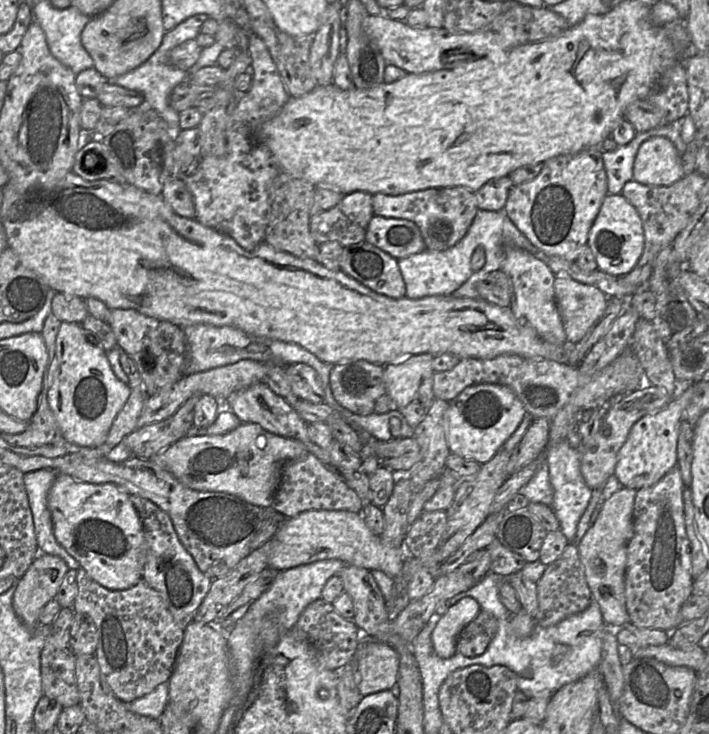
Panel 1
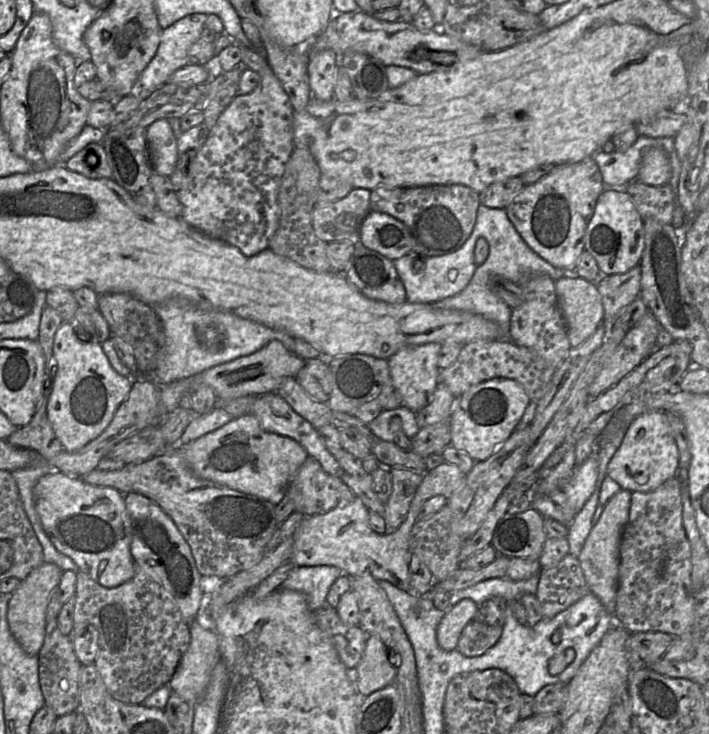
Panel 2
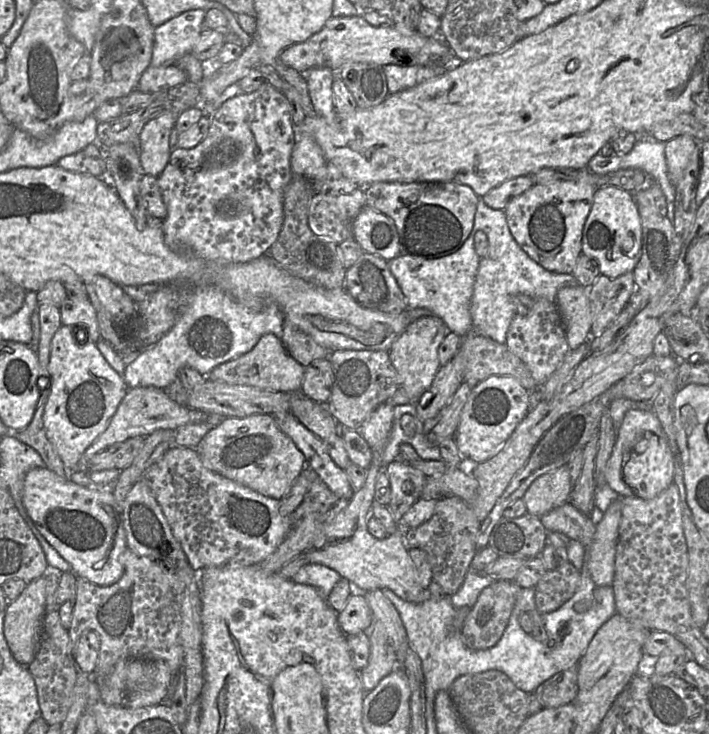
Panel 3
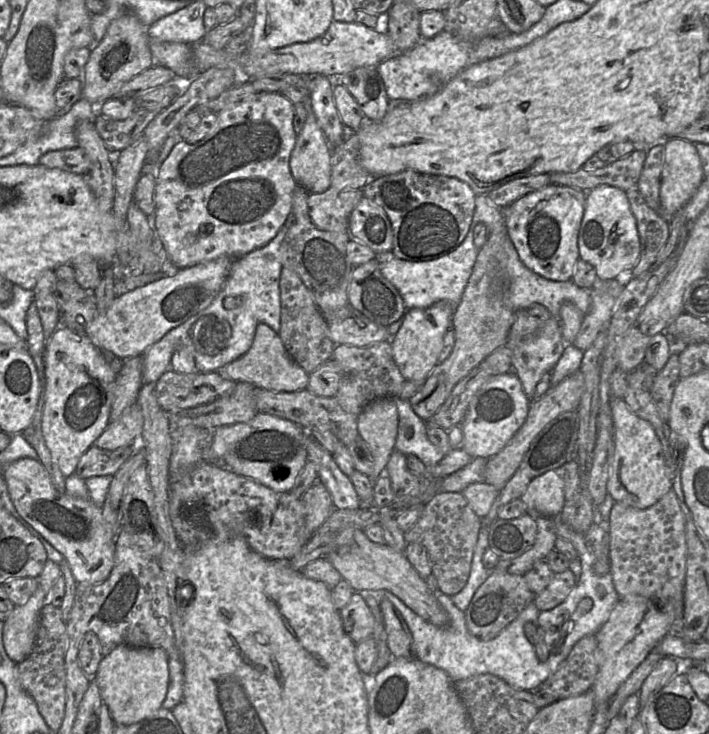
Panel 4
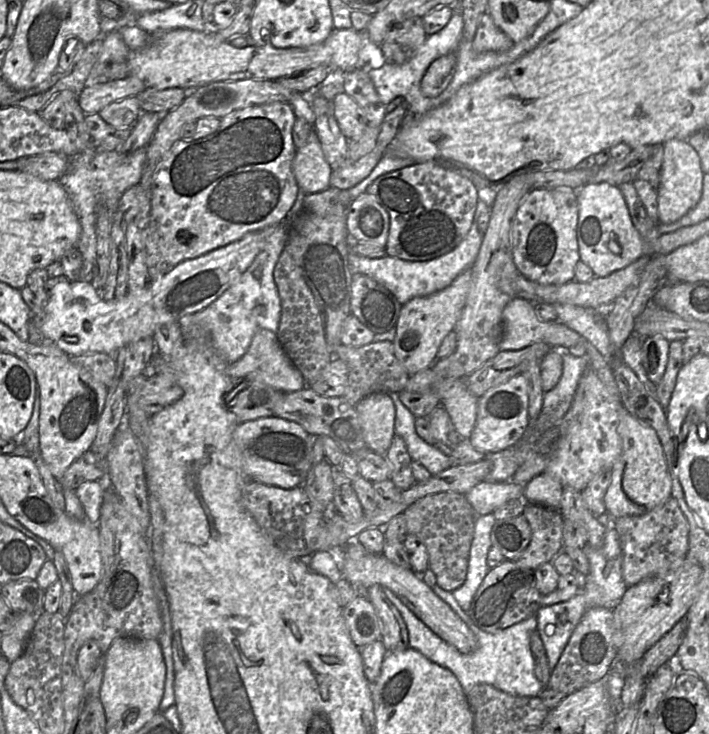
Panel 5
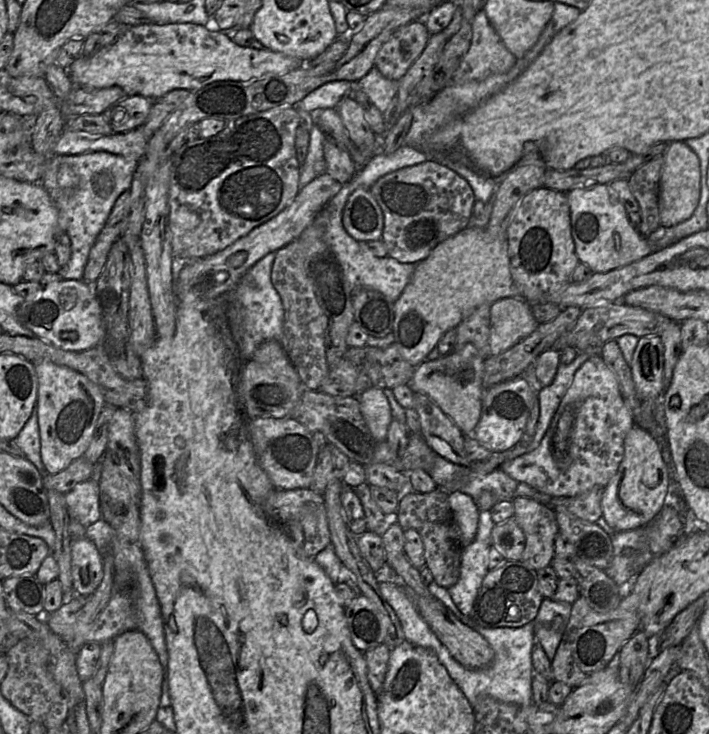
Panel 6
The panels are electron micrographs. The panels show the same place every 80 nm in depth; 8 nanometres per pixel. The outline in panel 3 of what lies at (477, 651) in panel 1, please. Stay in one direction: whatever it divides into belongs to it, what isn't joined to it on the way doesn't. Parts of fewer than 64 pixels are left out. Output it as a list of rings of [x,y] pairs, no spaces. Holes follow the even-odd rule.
[[[495,580],[484,588],[471,607],[461,630],[465,645],[472,650],[485,650],[493,647],[503,635],[519,590],[515,580]]]

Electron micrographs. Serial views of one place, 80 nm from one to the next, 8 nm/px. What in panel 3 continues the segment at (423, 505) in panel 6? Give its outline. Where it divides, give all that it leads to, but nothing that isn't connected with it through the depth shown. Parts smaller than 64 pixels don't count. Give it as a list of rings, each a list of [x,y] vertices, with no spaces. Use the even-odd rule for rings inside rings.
[[[458,496],[437,499],[432,517],[406,533],[408,548],[420,548],[427,553],[433,579],[447,596],[458,591],[463,584],[476,554],[476,537],[481,522],[471,506]]]

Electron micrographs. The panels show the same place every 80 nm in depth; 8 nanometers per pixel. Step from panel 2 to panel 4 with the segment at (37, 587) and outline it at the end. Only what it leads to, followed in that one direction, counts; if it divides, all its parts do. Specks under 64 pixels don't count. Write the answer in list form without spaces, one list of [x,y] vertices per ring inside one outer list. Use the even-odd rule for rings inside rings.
[[[39,586],[29,600],[21,606],[15,606],[3,627],[3,644],[9,658],[20,663],[32,652],[40,614],[45,605],[45,595]]]

